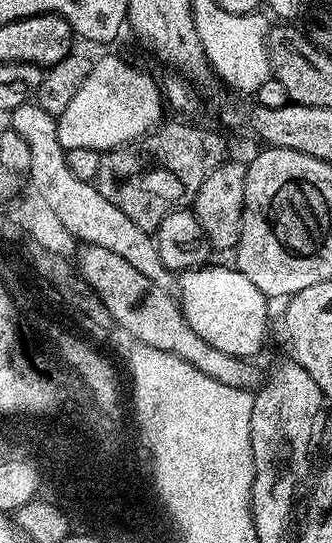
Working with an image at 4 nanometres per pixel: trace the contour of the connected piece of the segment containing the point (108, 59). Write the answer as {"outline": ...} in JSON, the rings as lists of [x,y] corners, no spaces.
{"outline":[[[103,54],[91,63],[85,84],[77,88],[75,102],[58,114],[57,140],[66,151],[93,148],[97,151],[124,146],[135,138],[150,134],[164,121],[165,94],[151,74],[126,62],[119,54]]]}

